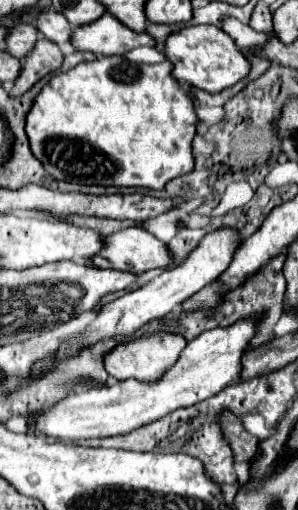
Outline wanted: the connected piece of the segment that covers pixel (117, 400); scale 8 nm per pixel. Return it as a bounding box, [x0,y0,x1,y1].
[30,320,256,440]

